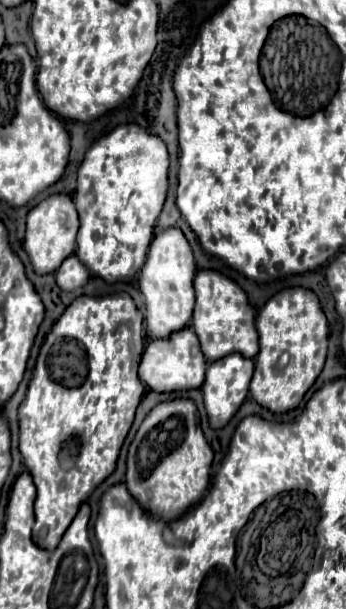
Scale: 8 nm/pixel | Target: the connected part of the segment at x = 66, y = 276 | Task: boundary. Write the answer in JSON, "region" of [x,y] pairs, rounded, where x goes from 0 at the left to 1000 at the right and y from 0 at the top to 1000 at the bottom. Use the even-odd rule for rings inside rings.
{"region":[[[199,419],[171,445],[159,445],[159,461],[182,478],[217,478],[228,471],[240,471],[257,458],[257,445],[251,438],[240,438],[240,432],[228,432],[223,419]]]}

